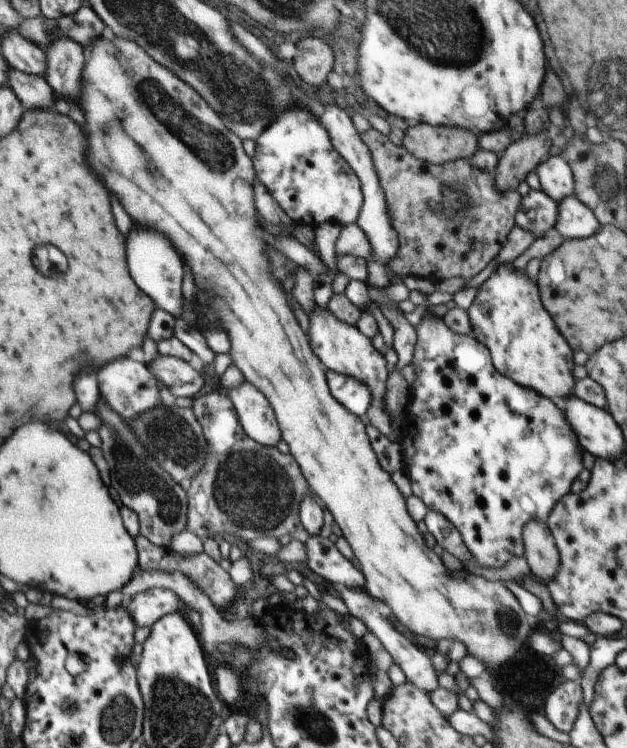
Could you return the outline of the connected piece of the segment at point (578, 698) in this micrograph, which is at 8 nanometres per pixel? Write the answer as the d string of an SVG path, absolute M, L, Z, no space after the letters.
M567 681L555 689L547 698L546 718L562 732L574 728L578 706L583 703L580 683Z

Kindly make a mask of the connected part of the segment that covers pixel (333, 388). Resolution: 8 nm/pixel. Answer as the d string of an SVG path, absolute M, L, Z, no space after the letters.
M325 370L325 374L332 396L352 414L365 419L366 411L371 403L371 394L367 386L333 370Z

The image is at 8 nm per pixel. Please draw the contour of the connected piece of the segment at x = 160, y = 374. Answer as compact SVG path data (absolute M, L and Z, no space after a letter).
M158 355L152 364L146 365L160 385L170 389L177 397L196 398L204 386L201 370L176 357Z

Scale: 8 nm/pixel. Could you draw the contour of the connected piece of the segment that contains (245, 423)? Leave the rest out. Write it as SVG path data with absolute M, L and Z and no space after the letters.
M248 382L228 391L244 432L262 446L276 447L282 435L272 405L264 398L265 394Z

